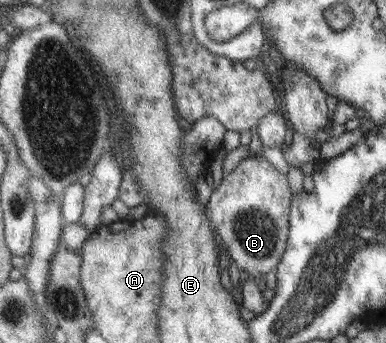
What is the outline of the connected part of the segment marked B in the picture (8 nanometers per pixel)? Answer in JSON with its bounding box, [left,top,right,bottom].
[204,155,293,281]

